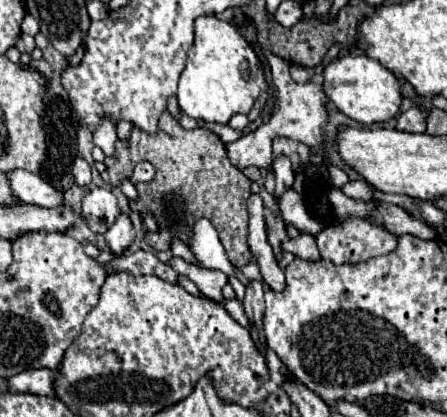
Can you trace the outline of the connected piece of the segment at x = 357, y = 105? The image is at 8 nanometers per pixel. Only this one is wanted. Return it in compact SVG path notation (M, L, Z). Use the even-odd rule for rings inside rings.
M345 55L331 61L323 69L323 91L341 113L363 125L389 121L399 113L401 91L397 77L379 61L367 55Z

